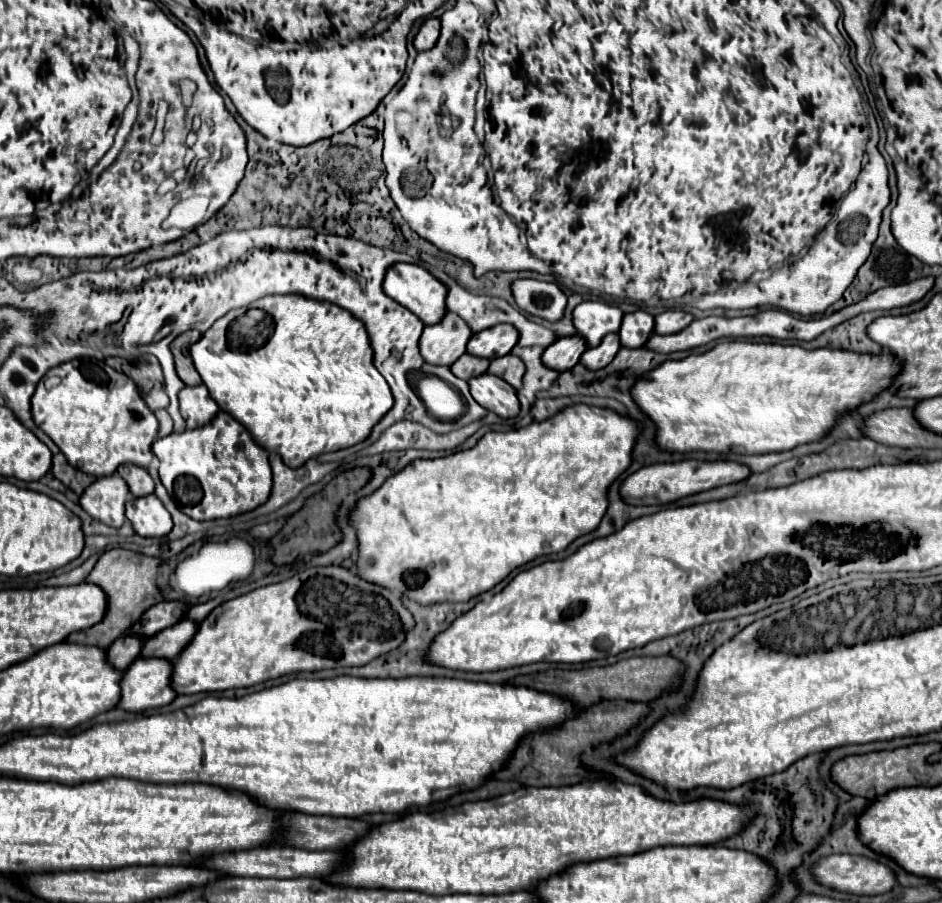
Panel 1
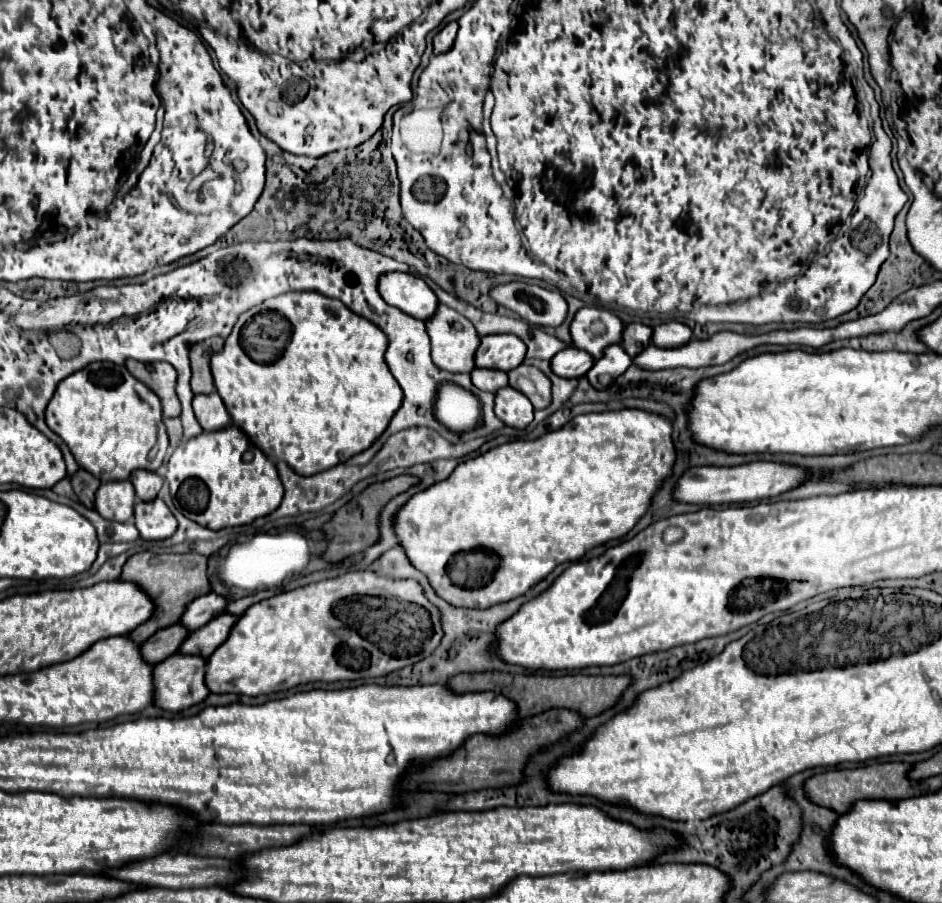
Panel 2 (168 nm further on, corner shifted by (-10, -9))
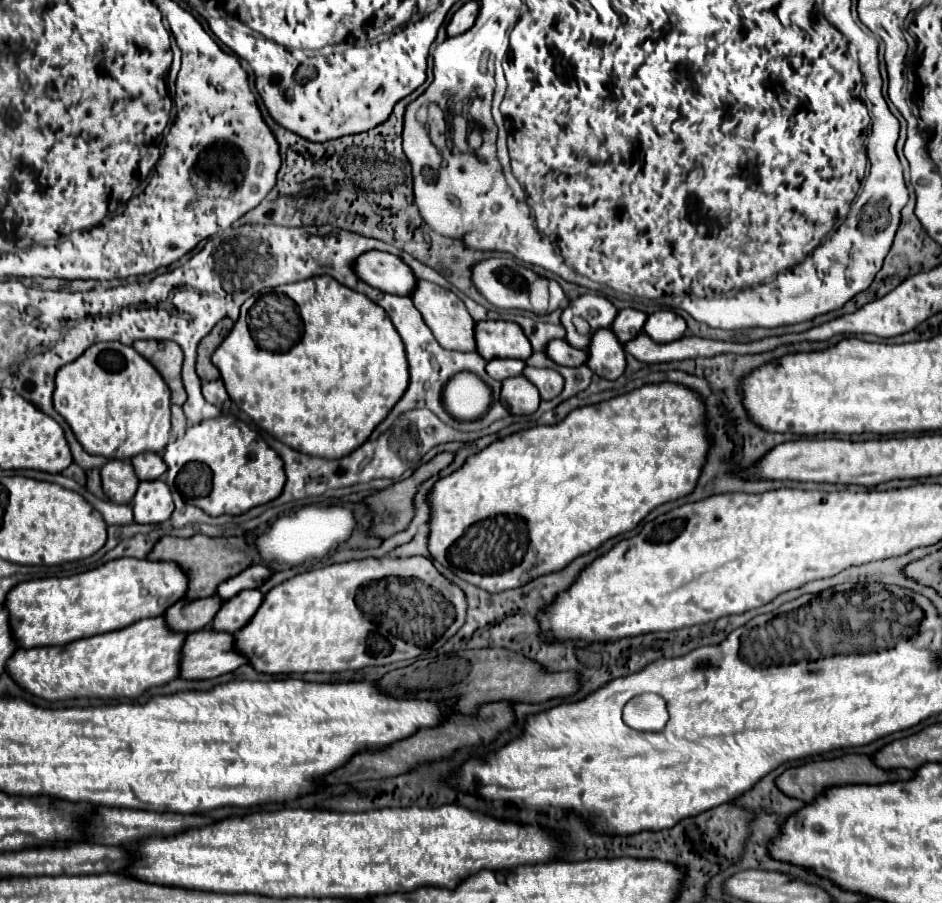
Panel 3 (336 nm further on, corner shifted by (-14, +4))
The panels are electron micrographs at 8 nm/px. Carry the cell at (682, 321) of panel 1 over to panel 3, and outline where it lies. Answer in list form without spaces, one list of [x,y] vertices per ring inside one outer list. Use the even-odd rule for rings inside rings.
[[[656,311],[648,317],[644,331],[656,339],[656,343],[668,343],[672,339],[680,339],[688,333],[686,321],[674,311]]]

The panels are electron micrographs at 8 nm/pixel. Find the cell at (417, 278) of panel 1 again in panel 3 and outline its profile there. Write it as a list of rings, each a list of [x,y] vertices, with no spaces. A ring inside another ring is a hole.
[[[368,251],[360,255],[360,259],[356,259],[354,269],[356,273],[360,273],[360,279],[364,283],[370,283],[372,287],[392,295],[410,297],[418,283],[414,271],[392,253]]]

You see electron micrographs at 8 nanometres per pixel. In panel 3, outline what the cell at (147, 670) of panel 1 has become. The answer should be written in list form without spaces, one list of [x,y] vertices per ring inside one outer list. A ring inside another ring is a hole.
[[[200,629],[190,633],[180,651],[180,679],[206,681],[230,673],[246,659],[234,651],[234,635]]]

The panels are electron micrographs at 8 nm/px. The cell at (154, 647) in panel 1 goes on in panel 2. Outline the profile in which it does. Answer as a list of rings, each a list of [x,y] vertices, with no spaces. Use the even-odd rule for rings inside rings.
[[[228,612],[222,616],[216,616],[206,626],[198,628],[196,632],[190,632],[190,636],[180,646],[180,652],[198,654],[202,658],[212,656],[212,652],[228,638],[228,634],[236,622],[238,622],[238,616],[228,614]]]

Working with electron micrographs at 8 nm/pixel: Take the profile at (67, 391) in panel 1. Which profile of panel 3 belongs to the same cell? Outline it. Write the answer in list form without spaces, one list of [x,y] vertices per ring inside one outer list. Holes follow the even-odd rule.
[[[94,343],[76,361],[60,367],[56,373],[54,409],[66,419],[90,455],[124,461],[140,453],[162,453],[170,439],[170,389],[142,355],[122,343]]]

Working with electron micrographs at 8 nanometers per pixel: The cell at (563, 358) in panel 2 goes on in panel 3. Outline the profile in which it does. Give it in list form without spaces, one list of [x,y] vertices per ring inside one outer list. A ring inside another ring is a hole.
[[[554,339],[552,343],[548,343],[546,353],[554,363],[560,363],[560,365],[566,365],[566,367],[580,367],[588,359],[586,351],[574,349],[572,345],[568,345],[566,339]]]

